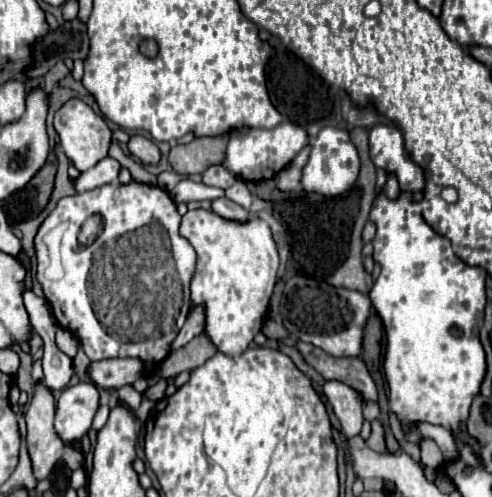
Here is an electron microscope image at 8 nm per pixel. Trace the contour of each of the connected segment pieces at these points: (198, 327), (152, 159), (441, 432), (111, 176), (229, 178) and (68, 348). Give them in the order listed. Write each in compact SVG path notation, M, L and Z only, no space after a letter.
M195 305L193 313L187 317L187 323L179 331L175 343L171 345L173 351L179 349L179 347L183 347L183 345L187 345L195 335L199 335L203 331L203 327L205 327L205 305Z
M133 135L127 147L129 147L129 153L131 153L131 155L135 155L141 163L157 165L157 163L161 161L161 151L159 151L157 143L153 143L153 141L151 141L151 139L147 139L147 137Z
M421 423L421 435L427 437L427 439L433 439L439 449L443 451L443 455L447 455L449 459L457 455L457 449L455 449L455 443L453 443L453 435L449 431L445 431L443 427L435 427L435 425L429 425L429 423Z
M105 157L101 163L97 163L97 167L93 167L93 171L85 171L81 173L81 177L75 183L77 191L87 191L87 189L95 189L101 185L109 185L115 183L119 177L119 161L115 161L113 157Z
M213 165L203 173L203 183L219 187L219 189L227 189L227 187L231 187L235 183L235 177L223 165Z
M59 327L59 329L57 329L57 347L59 347L63 353L67 353L69 357L75 357L75 353L77 353L77 339L73 337L71 331Z

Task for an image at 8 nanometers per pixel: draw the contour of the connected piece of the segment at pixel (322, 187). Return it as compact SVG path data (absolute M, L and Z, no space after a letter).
M337 127L321 129L311 145L311 155L303 169L303 179L301 179L303 191L321 193L321 195L341 195L355 183L357 175L359 175L359 157L355 145L349 139L349 133Z

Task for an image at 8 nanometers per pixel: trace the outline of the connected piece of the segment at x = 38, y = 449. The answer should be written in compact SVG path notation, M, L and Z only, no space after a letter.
M39 383L35 387L35 395L29 403L29 409L25 411L27 449L33 463L33 475L37 481L47 479L51 475L51 469L63 455L65 447L53 431L53 411L53 395L43 383Z

